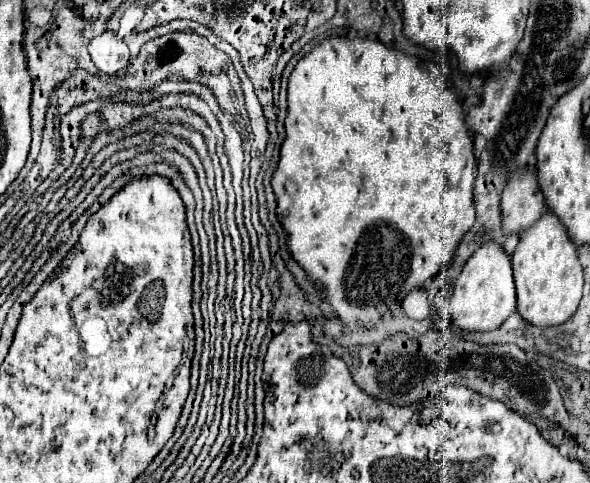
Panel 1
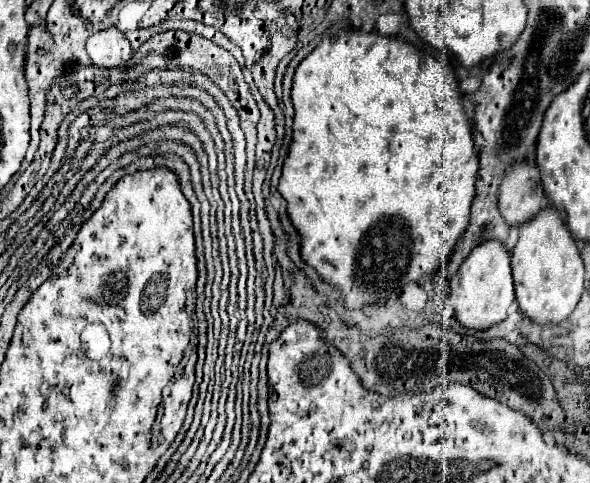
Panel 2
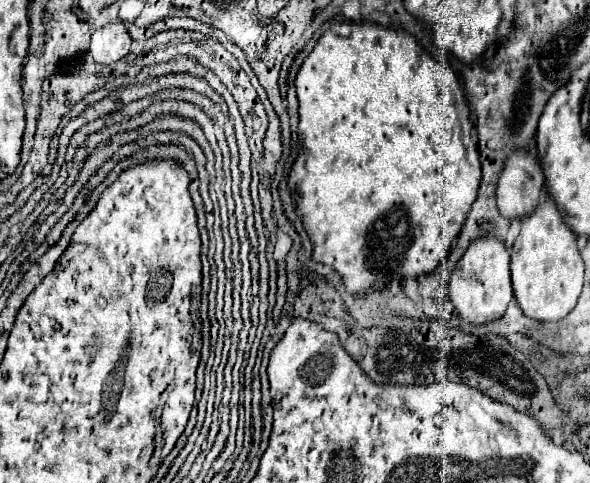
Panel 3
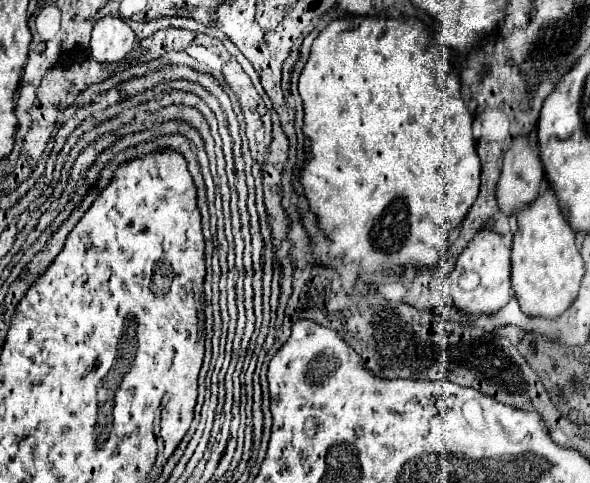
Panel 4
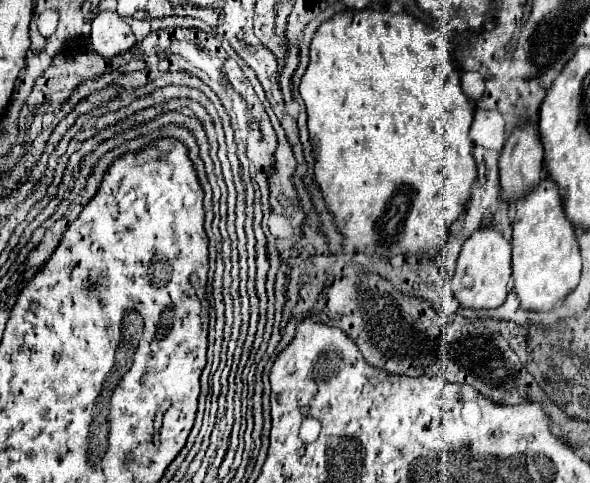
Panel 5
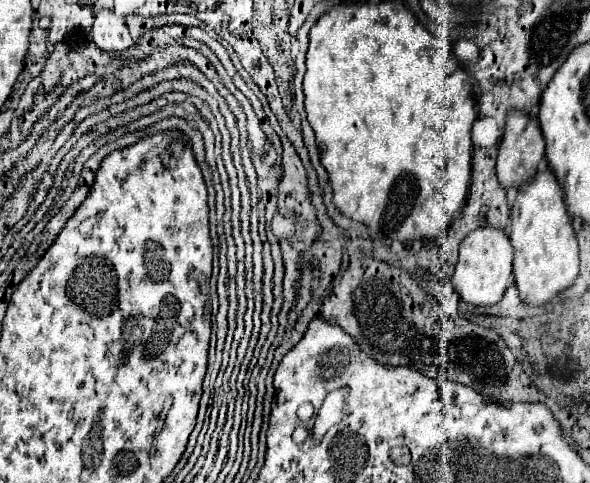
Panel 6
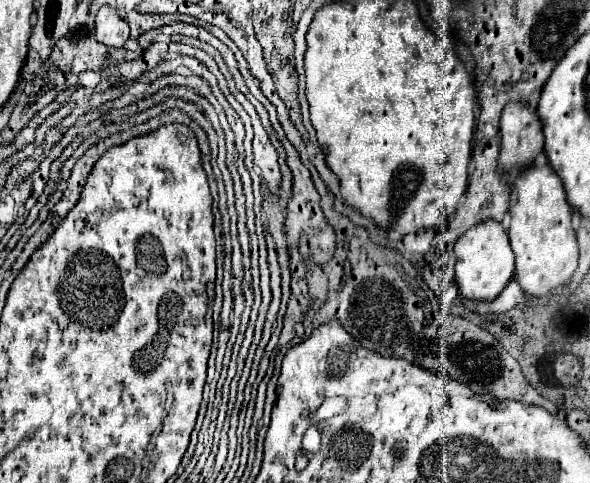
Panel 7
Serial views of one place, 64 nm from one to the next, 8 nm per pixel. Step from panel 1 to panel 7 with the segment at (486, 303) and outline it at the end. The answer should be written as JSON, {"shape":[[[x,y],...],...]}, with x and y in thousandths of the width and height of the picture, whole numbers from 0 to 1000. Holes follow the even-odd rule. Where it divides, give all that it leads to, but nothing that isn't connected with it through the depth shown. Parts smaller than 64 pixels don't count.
{"shape":[[[814,460],[800,468],[769,509],[773,522],[773,571],[769,584],[780,609],[803,625],[834,625],[847,613],[854,592],[871,571],[871,522],[861,501],[861,484],[844,460]]]}

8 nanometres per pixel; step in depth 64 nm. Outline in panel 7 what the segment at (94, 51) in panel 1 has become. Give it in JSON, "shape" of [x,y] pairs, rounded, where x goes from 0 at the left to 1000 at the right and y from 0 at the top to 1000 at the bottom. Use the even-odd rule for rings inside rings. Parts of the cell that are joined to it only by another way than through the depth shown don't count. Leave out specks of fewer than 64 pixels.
{"shape":[[[173,12],[163,29],[163,58],[159,79],[186,99],[210,99],[217,83],[217,50],[200,33],[193,17]]]}

